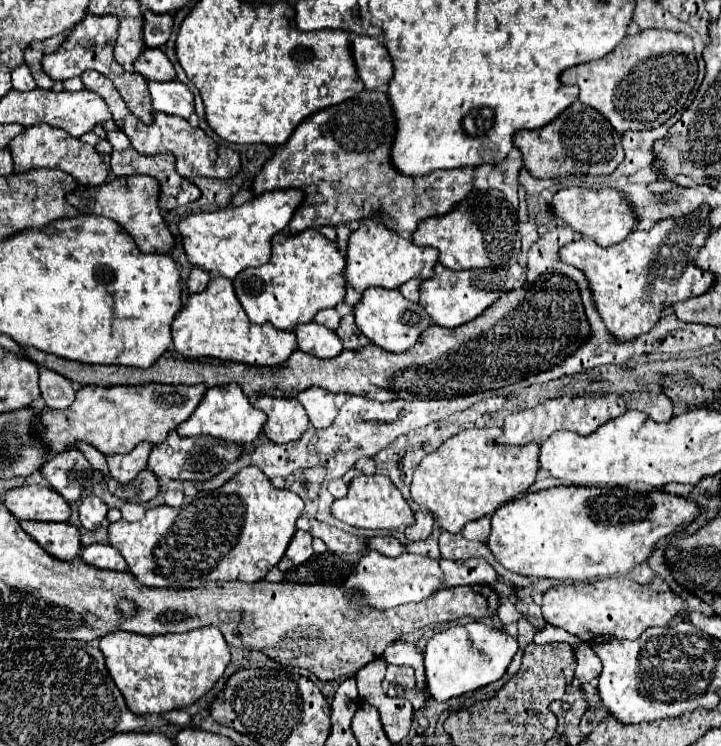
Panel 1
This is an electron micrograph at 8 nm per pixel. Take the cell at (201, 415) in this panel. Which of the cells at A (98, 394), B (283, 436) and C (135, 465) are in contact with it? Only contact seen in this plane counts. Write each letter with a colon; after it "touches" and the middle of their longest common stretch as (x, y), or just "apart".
A: touches (193, 410)
B: touches (262, 412)
C: apart

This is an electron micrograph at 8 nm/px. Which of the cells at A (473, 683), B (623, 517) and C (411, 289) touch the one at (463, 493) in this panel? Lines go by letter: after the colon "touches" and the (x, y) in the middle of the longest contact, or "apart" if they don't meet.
A: apart
B: touches (508, 502)
C: apart

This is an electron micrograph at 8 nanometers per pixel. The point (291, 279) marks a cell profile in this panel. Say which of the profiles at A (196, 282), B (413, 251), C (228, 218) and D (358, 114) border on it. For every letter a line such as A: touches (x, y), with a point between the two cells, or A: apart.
A: apart
B: touches (343, 276)
C: touches (267, 260)
D: touches (301, 230)

